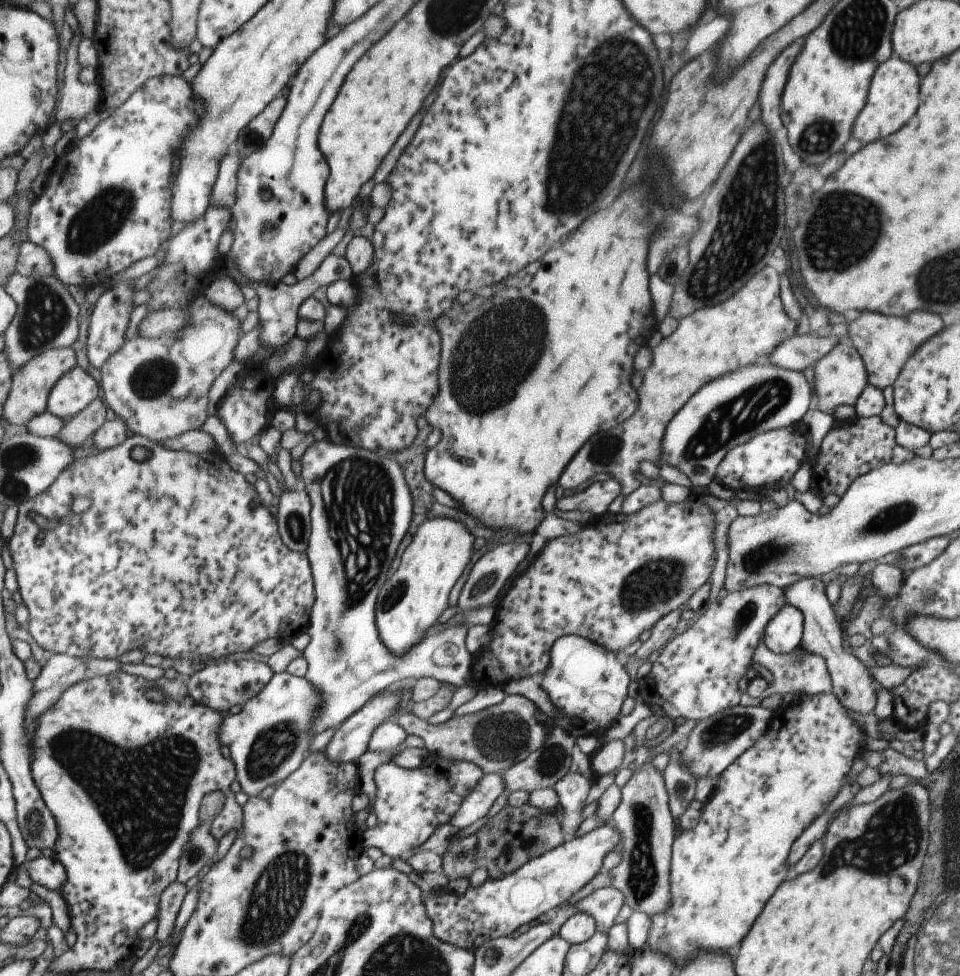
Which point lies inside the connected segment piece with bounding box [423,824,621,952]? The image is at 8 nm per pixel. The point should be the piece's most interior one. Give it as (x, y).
(498, 907)

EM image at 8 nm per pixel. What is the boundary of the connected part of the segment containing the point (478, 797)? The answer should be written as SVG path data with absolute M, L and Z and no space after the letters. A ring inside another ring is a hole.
M484 773L473 792L460 805L451 823L458 828L466 828L484 818L504 789L504 777L501 773Z

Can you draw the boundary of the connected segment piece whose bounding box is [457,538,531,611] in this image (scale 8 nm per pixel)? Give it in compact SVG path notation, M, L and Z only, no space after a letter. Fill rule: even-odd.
M521 538L512 542L506 542L506 544L499 544L491 551L482 555L474 564L472 570L470 570L468 580L466 580L460 592L457 606L462 611L465 611L490 605L512 577L516 568L526 560L526 556L530 550L530 544Z

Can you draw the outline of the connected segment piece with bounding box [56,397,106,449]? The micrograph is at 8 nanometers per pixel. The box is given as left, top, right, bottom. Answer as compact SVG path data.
M96 397L86 408L73 416L57 435L68 446L76 449L106 422L106 406Z

